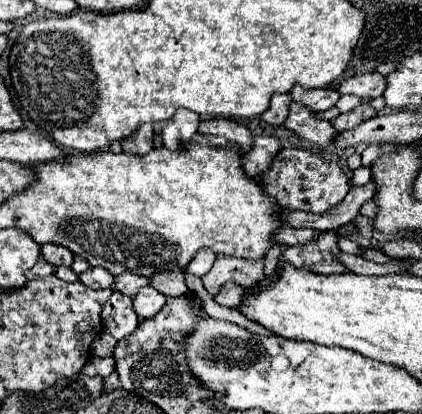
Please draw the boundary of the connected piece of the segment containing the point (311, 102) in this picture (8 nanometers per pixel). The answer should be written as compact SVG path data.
M295 85L289 91L289 95L291 95L293 101L307 105L309 111L331 109L337 103L337 99L339 99L339 93L333 87L325 87L325 89L303 89L301 85Z

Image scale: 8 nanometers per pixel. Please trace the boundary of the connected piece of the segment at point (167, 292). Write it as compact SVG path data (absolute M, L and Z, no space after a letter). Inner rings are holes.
M161 271L161 273L153 273L151 275L151 287L157 289L159 293L163 293L165 297L177 297L181 295L181 291L189 291L181 271Z

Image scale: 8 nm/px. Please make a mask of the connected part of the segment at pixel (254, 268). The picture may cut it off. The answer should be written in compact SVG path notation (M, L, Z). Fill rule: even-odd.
M221 255L211 271L203 277L205 289L213 295L219 291L219 287L225 281L235 281L243 287L253 287L257 279L263 279L263 259L257 261L245 261L245 259L235 259L235 257L225 257Z

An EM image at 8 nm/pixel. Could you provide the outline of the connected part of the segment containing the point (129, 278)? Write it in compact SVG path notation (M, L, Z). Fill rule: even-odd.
M121 273L115 275L115 291L133 297L141 287L147 287L149 279L147 277L139 277L139 275L131 275L131 273Z

